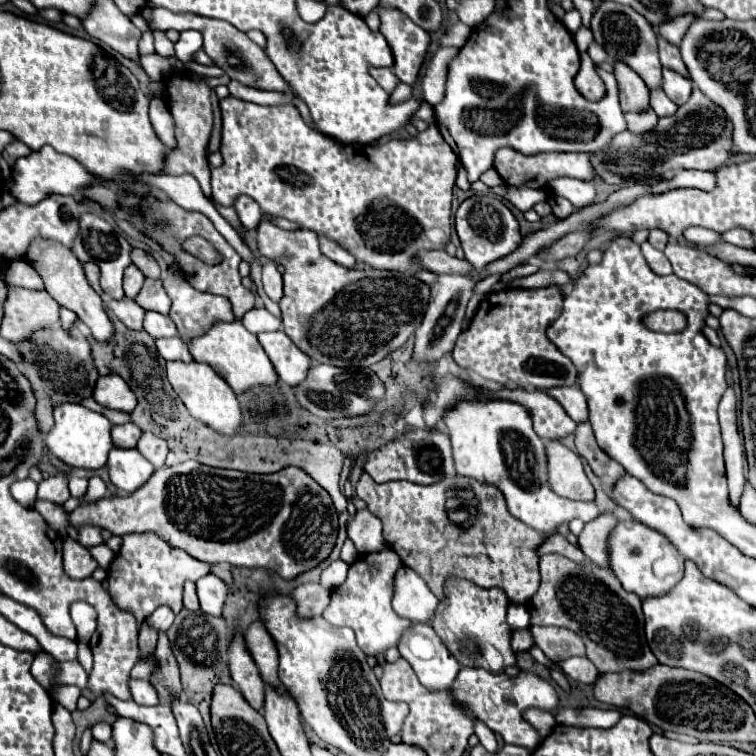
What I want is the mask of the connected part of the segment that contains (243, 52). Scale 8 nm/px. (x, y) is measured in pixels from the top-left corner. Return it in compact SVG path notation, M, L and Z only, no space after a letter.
M154 8L152 12L152 22L150 28L158 28L158 30L198 30L204 36L204 52L212 58L212 62L232 80L238 80L244 86L252 86L258 90L276 90L276 92L286 92L288 82L280 76L280 72L276 72L276 66L268 60L264 48L260 48L256 42L248 40L248 36L244 32L240 32L238 28L234 28L228 22L220 22L220 20L212 20L212 18L204 18L204 16L196 16L196 14L174 14L168 12L166 8Z

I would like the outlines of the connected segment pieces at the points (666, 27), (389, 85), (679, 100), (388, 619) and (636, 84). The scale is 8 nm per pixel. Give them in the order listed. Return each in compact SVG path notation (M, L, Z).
M682 16L682 18L676 18L676 20L664 22L664 24L660 24L658 34L664 36L664 40L670 40L670 44L678 44L680 46L680 40L684 38L684 32L688 30L688 26L692 22L694 22L692 16Z
M370 68L370 74L376 78L376 82L389 94L396 88L396 84L400 84L400 80L396 80L396 74L390 72L390 68Z
M664 68L664 84L662 84L662 90L668 94L670 100L674 100L680 106L680 104L686 104L688 102L690 92L692 92L692 84L684 76L680 76L680 74Z
M386 548L384 552L364 554L350 566L346 582L332 590L332 600L324 610L324 618L332 626L348 626L354 630L358 646L366 656L384 656L388 648L400 644L400 636L412 626L408 620L400 618L392 608L394 574L400 566L400 556L396 556L392 548Z
M616 62L614 64L614 74L620 84L620 104L622 112L644 112L650 110L648 104L648 86L644 80L626 64Z

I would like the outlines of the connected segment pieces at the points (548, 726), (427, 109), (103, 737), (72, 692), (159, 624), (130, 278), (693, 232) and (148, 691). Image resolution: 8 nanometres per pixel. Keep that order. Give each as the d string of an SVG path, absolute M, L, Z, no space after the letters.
M526 710L524 718L538 730L542 738L546 738L557 725L554 714L550 712L540 712L540 710Z
M422 102L420 104L420 108L412 114L412 118L410 118L410 124L414 122L414 120L426 120L426 122L434 122L434 106L432 104L428 104L428 102Z
M104 720L96 722L96 726L92 728L94 738L96 738L96 740L100 740L100 742L110 742L110 738L112 738L112 734L110 734L110 732L112 732L112 730L110 730L108 722L104 722Z
M64 684L64 686L56 686L52 690L52 698L62 704L66 710L76 710L76 700L80 696L80 690L76 686L70 686L70 684Z
M160 606L156 608L156 612L152 612L152 616L148 618L148 624L156 626L158 630L168 630L174 622L174 612L168 606Z
M130 264L124 272L124 292L126 292L126 296L136 298L142 284L144 284L144 274L134 264Z
M692 226L692 228L684 230L684 238L698 248L708 248L708 246L714 246L714 244L722 242L722 234L712 232L712 230L704 230L704 228L698 228L698 226Z
M130 680L130 690L132 690L132 698L136 704L142 704L142 706L160 704L156 688L146 680Z

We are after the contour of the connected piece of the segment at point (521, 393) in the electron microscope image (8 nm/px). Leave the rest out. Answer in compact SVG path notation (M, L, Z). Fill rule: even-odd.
M502 388L498 390L498 396L500 400L522 404L532 416L536 434L544 440L560 440L576 430L576 424L564 412L560 402L548 396L546 392L540 392L540 390L528 392L522 388L514 388L514 390Z

